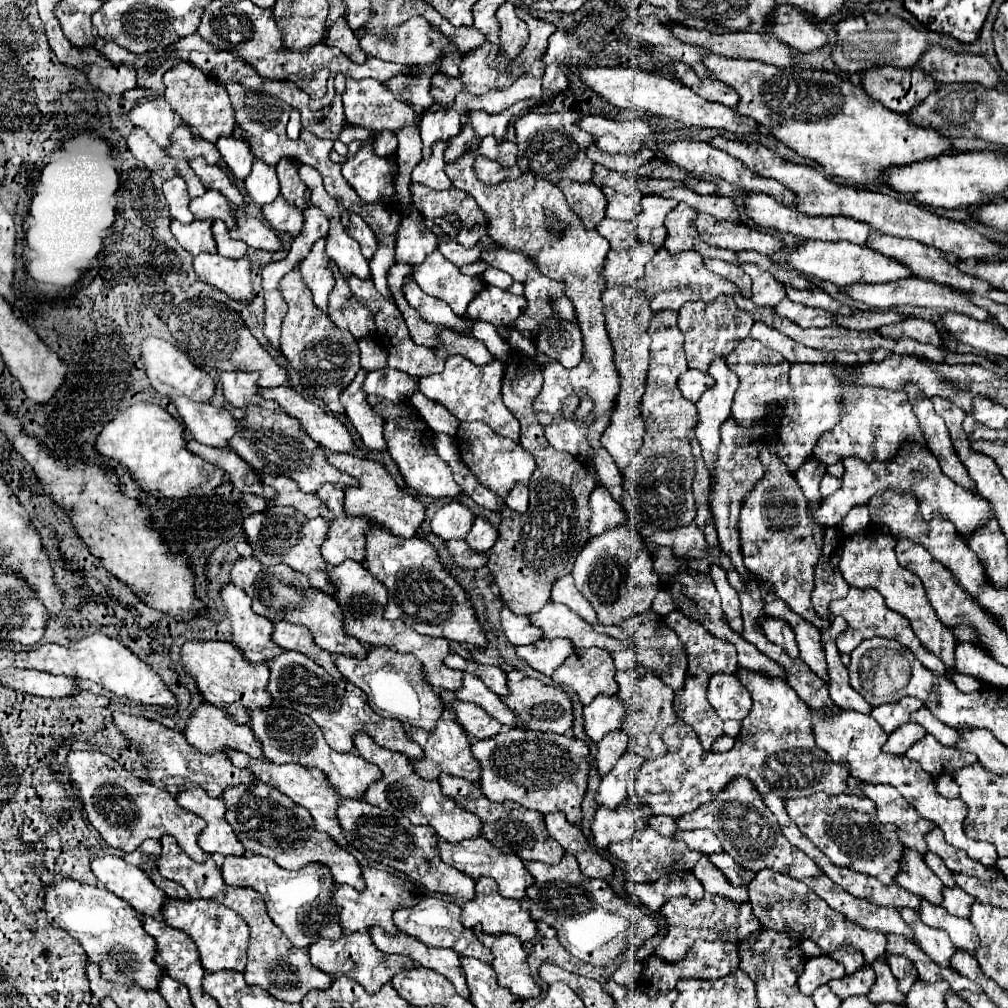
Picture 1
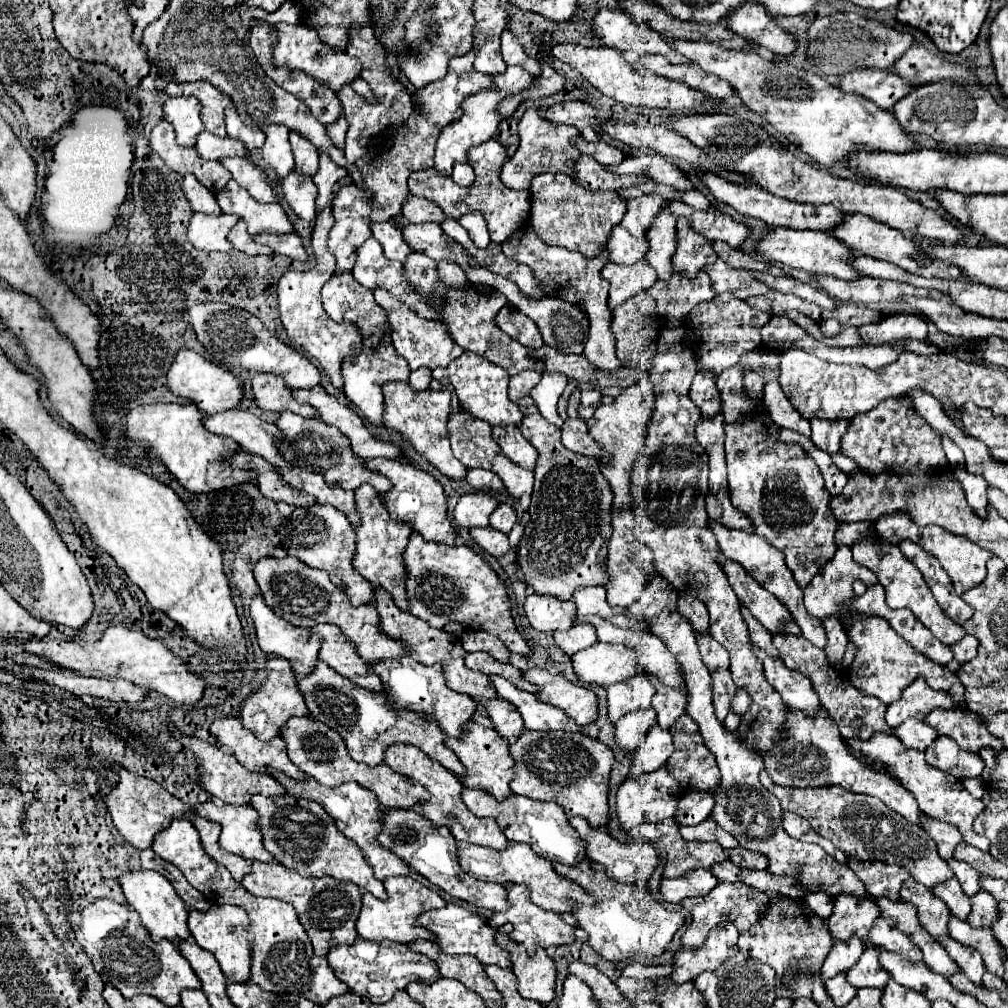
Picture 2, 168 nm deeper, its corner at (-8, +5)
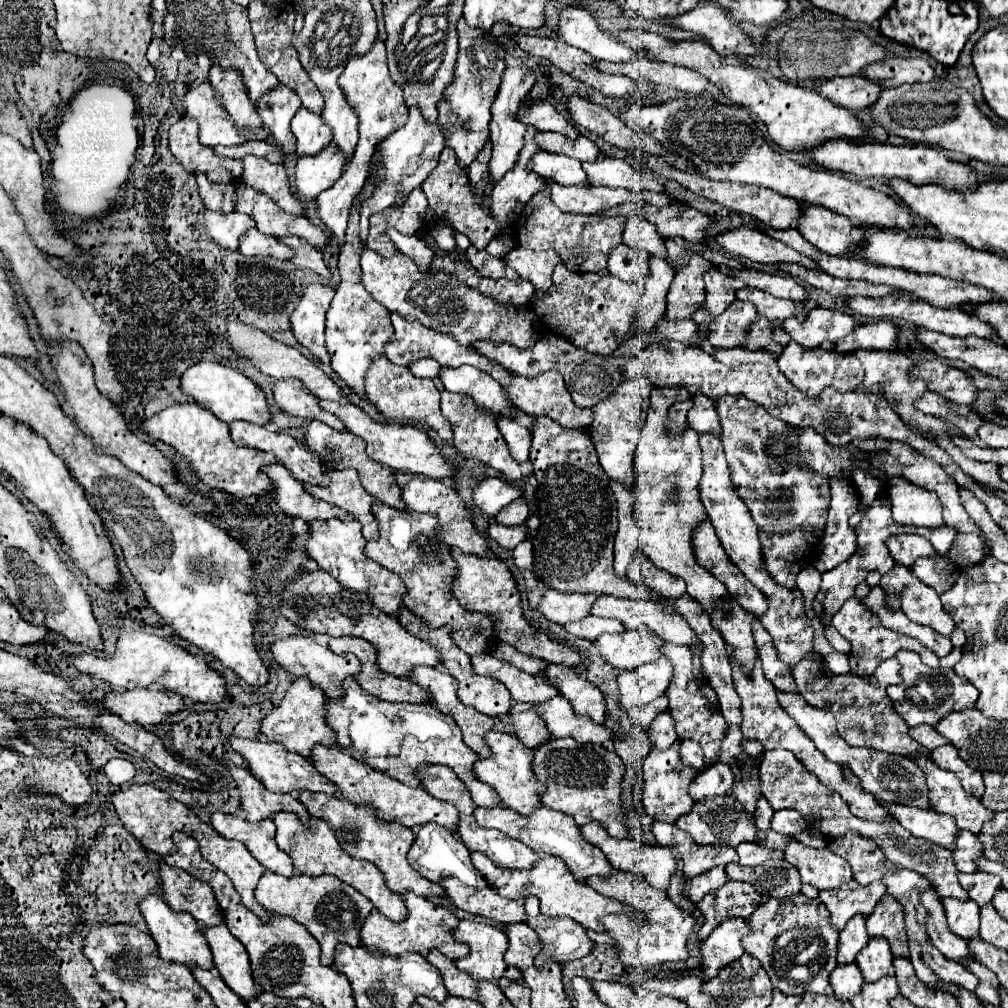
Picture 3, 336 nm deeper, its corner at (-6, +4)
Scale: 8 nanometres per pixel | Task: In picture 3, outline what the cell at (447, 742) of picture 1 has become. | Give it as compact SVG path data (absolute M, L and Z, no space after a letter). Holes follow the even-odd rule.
M494 730L486 734L486 742L492 748L494 756L492 758L480 758L474 764L474 772L476 772L478 780L492 786L498 792L504 806L508 806L510 810L516 810L522 816L532 814L532 810L536 810L542 804L540 798L546 792L546 786L538 782L538 778L534 774L534 768L532 768L534 750L524 746L516 736L494 732Z

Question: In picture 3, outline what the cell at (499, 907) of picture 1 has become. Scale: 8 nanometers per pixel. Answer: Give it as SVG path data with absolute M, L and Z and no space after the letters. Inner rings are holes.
M528 896L524 900L524 908L528 914L526 924L536 930L542 952L536 956L534 966L540 968L546 962L572 962L578 958L584 958L584 954L592 952L592 940L588 938L586 930L574 922L572 918L548 918L540 912L540 904L534 896Z

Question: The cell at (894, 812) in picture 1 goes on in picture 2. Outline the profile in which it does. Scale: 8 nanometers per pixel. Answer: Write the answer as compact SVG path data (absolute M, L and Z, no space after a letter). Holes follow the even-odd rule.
M922 815L922 829L926 829L926 833L936 841L938 855L942 859L950 859L954 847L958 843L962 843L960 831L946 821L938 821L938 819L930 819L930 817Z

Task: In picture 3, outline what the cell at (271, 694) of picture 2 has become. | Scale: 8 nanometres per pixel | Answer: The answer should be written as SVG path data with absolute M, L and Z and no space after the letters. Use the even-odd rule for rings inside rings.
M296 678L292 682L290 690L286 692L284 700L280 702L280 706L276 706L264 718L262 734L270 742L280 742L280 744L284 744L286 750L302 754L304 758L312 756L312 748L316 744L336 746L336 734L332 734L332 728L328 728L328 724L324 724L324 702L326 702L326 694L320 688L312 686L304 678Z

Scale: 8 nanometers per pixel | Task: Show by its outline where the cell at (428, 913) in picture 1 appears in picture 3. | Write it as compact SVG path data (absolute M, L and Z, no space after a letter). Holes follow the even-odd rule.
M460 920L454 936L470 946L470 956L456 962L462 972L470 974L474 980L498 982L500 978L510 978L514 982L522 982L520 970L504 962L504 952L508 948L508 938L504 932L488 924Z

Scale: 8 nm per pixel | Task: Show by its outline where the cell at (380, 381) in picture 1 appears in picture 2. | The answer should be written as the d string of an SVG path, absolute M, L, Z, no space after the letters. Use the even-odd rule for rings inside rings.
M420 367L420 369L416 369L416 371L410 373L408 383L410 383L410 387L414 391L424 391L424 389L430 387L430 379L432 379L432 371L426 369L426 367Z

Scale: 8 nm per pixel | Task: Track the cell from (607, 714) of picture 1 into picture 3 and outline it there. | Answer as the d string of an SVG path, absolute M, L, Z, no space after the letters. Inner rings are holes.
M660 656L656 662L648 662L632 672L622 672L618 676L620 686L620 706L630 710L632 706L652 702L662 696L672 678L672 664Z

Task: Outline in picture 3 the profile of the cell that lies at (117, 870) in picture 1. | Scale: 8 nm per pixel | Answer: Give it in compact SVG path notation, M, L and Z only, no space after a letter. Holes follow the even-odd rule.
M146 896L140 902L140 912L146 918L146 924L148 924L148 930L150 930L152 938L154 938L154 942L158 944L158 952L160 952L162 960L174 962L174 964L184 964L188 968L204 968L204 970L212 970L214 968L210 946L208 946L204 934L200 934L198 922L190 914L174 912L158 896Z

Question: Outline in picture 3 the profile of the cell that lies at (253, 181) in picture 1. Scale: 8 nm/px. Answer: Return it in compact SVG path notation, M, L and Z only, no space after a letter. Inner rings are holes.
M284 84L274 86L270 94L264 94L264 98L260 98L258 114L262 116L264 126L272 130L272 136L268 138L268 142L278 146L284 154L296 152L296 138L292 138L290 120L294 118L300 106L302 102L298 94Z

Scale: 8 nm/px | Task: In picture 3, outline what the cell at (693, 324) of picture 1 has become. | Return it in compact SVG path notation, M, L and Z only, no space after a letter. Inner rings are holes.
M734 300L730 308L720 314L710 324L710 342L716 348L734 348L744 340L744 336L750 330L750 324L758 318L756 308L750 306L750 302Z

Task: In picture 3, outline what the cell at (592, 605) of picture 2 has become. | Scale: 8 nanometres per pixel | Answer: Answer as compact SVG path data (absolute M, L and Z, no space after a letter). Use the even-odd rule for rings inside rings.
M600 596L594 606L592 606L592 614L596 616L606 616L606 618L616 618L620 620L626 628L638 628L640 624L648 626L652 632L656 632L662 640L666 642L676 642L682 646L696 646L698 650L702 650L702 642L696 638L694 630L688 626L688 622L674 612L664 610L664 606L660 606L660 602L650 602L650 600L622 600L622 598L614 598L614 596Z

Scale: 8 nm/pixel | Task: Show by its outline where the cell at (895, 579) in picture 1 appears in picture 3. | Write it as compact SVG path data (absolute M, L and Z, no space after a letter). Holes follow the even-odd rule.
M896 564L892 572L884 574L880 584L886 592L896 592L902 598L902 612L916 624L930 626L936 632L950 636L956 624L944 610L940 596L926 584L922 584L912 570L904 568L902 564Z

